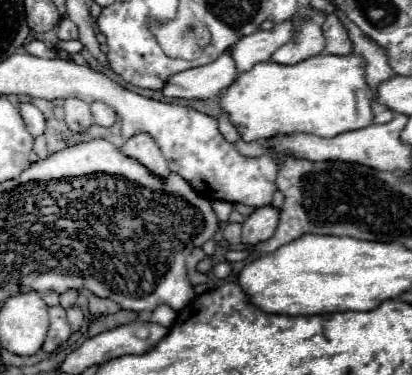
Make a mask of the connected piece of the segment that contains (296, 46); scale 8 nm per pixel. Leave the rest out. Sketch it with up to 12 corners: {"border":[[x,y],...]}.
{"border":[[311,18],[295,22],[295,36],[271,60],[297,64],[323,54],[321,26]]}

